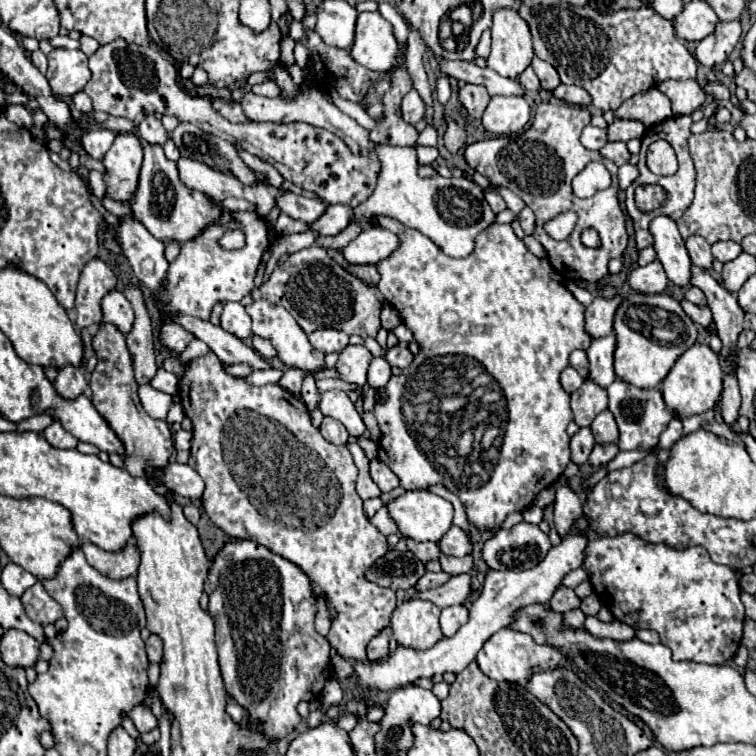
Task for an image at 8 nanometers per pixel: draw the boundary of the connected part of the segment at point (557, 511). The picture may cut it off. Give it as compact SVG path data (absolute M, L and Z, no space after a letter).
M556 486L556 502L554 502L554 526L560 536L568 536L576 520L582 516L582 502L568 486Z

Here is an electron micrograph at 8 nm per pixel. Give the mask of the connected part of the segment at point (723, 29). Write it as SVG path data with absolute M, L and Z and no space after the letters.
M720 20L714 32L706 36L702 42L698 42L696 60L710 68L722 64L728 58L728 54L734 50L734 46L738 44L740 36L742 36L742 28L738 20L730 20L730 22Z

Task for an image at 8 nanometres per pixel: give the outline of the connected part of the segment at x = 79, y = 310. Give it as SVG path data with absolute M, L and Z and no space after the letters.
M94 258L84 266L76 290L76 328L90 328L102 322L100 300L116 288L116 276L102 260Z

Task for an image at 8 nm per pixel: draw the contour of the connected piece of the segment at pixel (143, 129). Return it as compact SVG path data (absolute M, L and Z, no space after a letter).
M146 116L138 126L138 136L150 144L164 144L168 140L168 132L154 116Z

